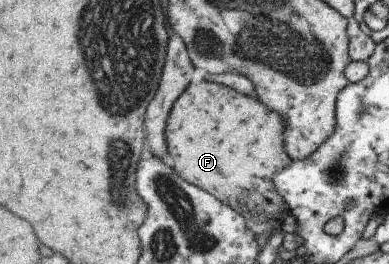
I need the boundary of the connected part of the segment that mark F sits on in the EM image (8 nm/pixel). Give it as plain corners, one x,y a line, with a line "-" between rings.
205,78
201,82
191,83
175,102
175,108
171,110
167,122
167,140
169,152
175,160
175,170
187,182
193,182
197,188
213,194
215,198
231,206
235,212
239,212
245,218
247,228
258,238
260,234
269,235
277,228
281,230
290,210
273,182
279,172
283,172
295,162
285,150
285,130
287,126
284,118
273,110
267,112
267,106
259,100
227,86
223,86
221,90
221,84
207,82

